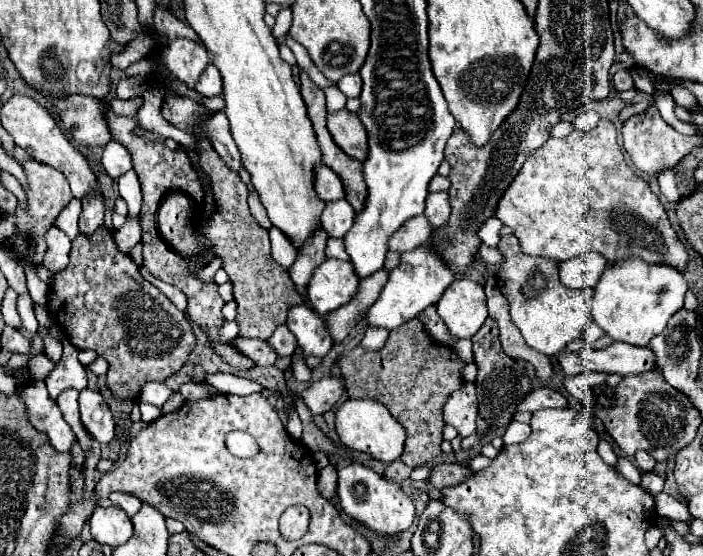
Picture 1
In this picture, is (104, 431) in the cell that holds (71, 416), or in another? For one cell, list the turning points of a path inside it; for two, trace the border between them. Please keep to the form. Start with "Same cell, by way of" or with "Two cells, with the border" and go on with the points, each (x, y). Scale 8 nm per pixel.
Two cells, with the border (79, 392), (78, 404), (80, 422), (82, 422), (83, 427), (86, 429), (87, 435), (89, 437), (92, 437), (95, 440), (95, 442)

